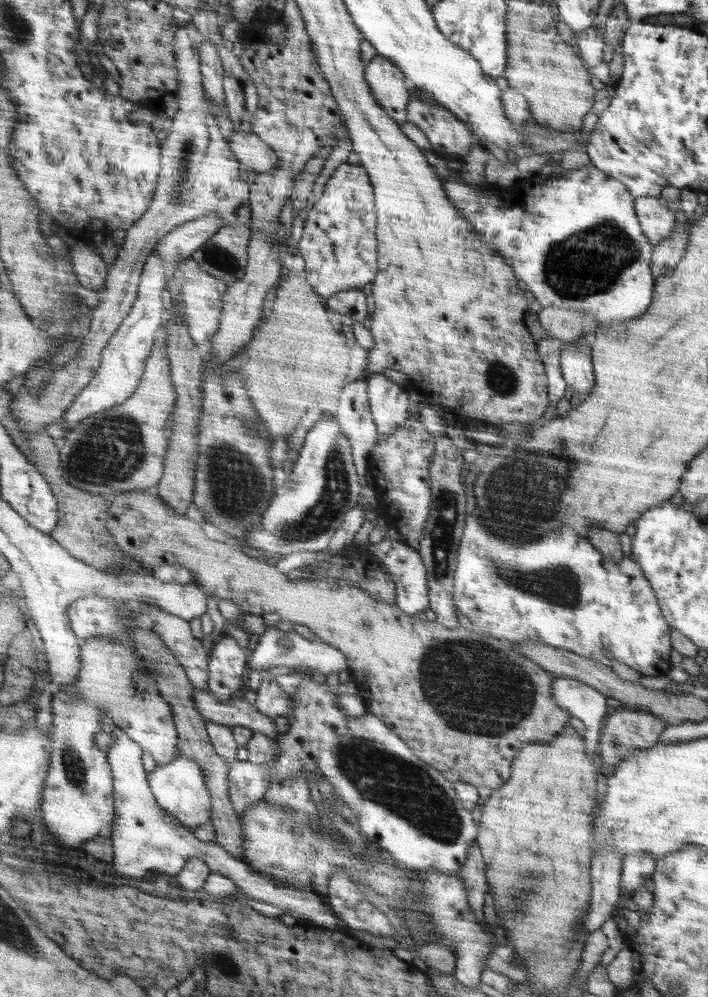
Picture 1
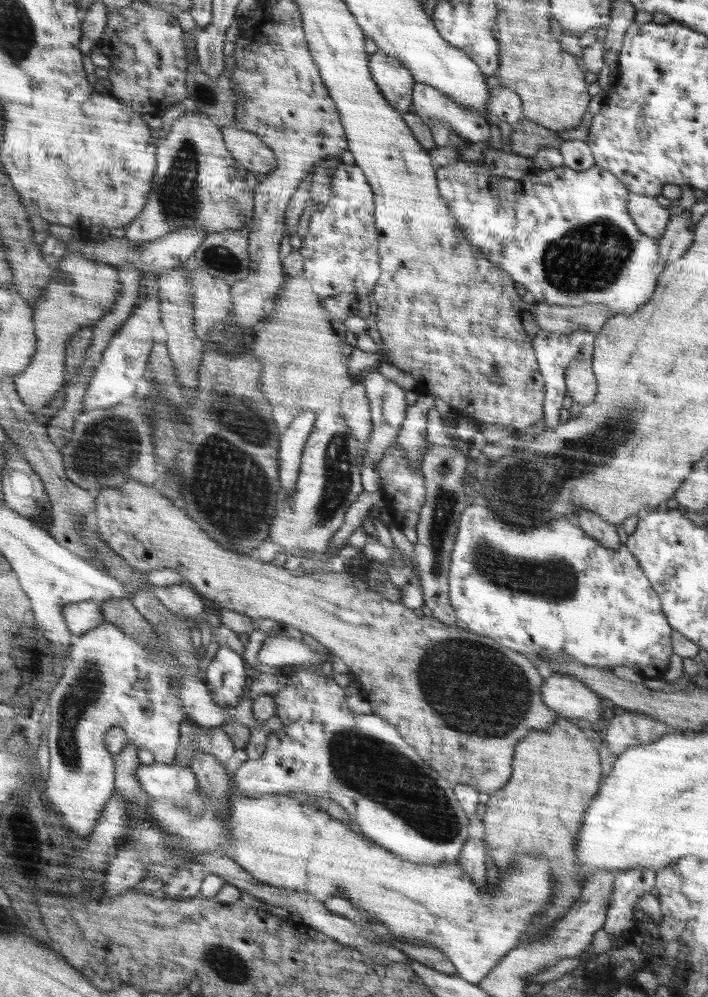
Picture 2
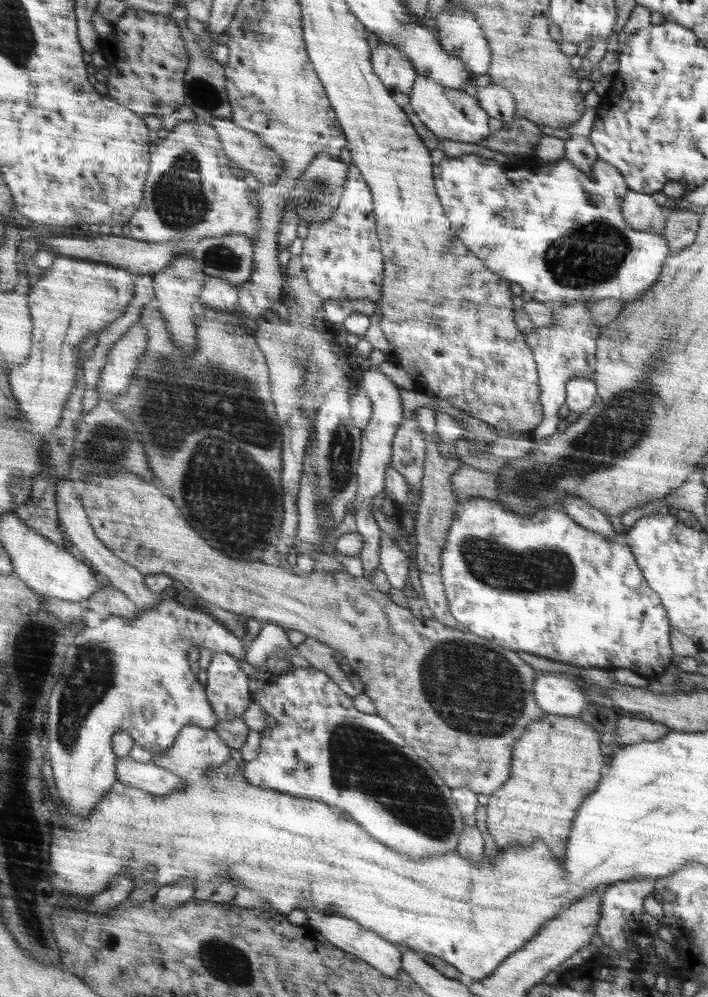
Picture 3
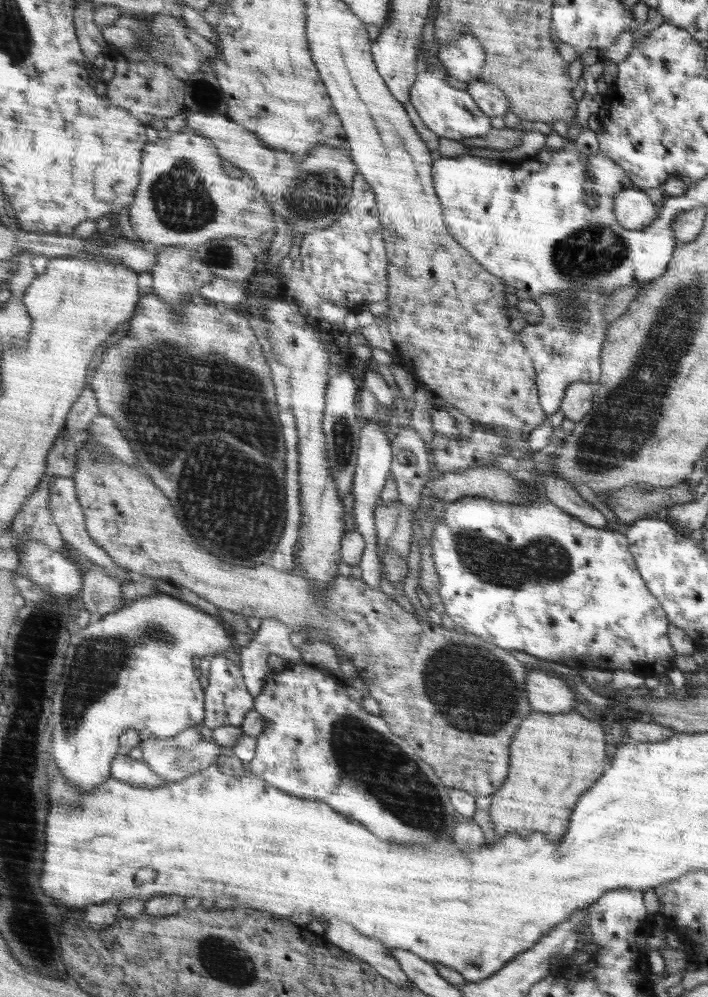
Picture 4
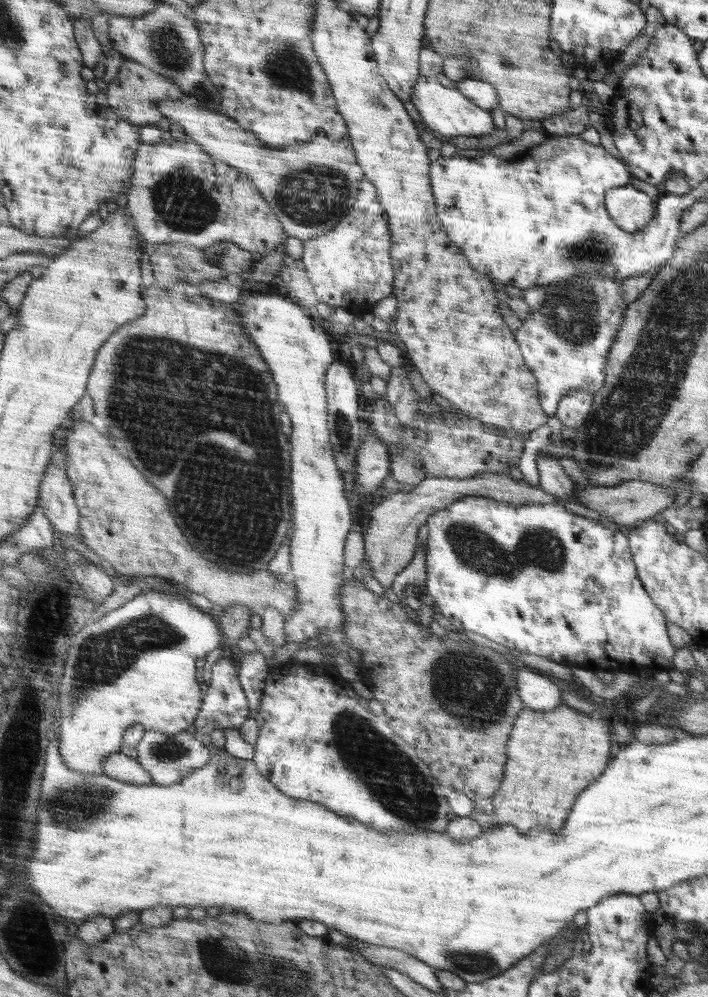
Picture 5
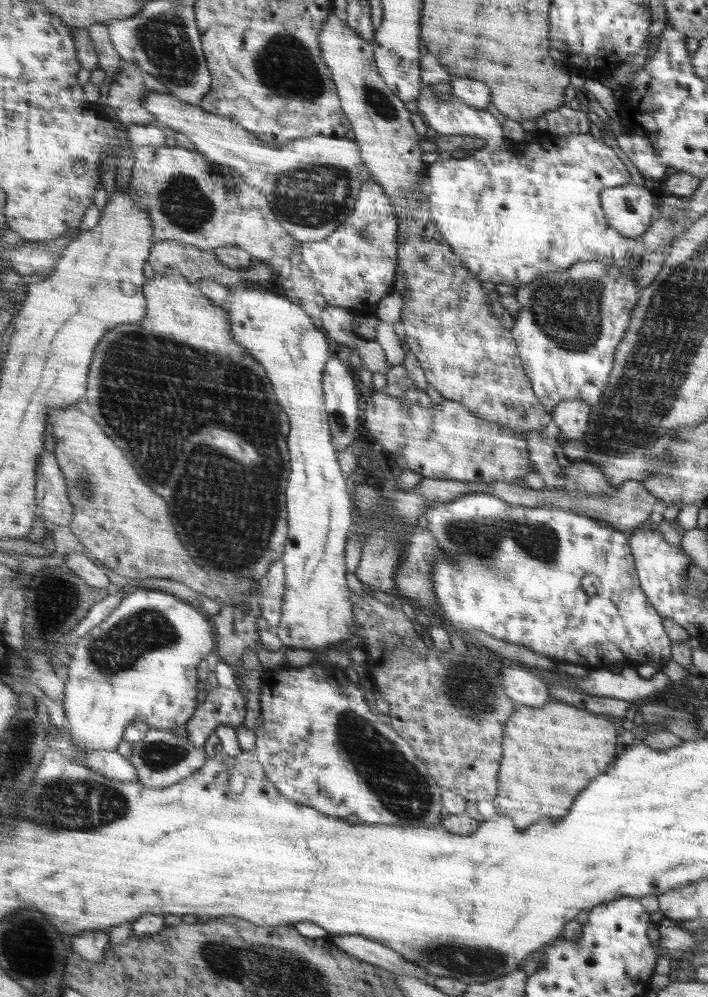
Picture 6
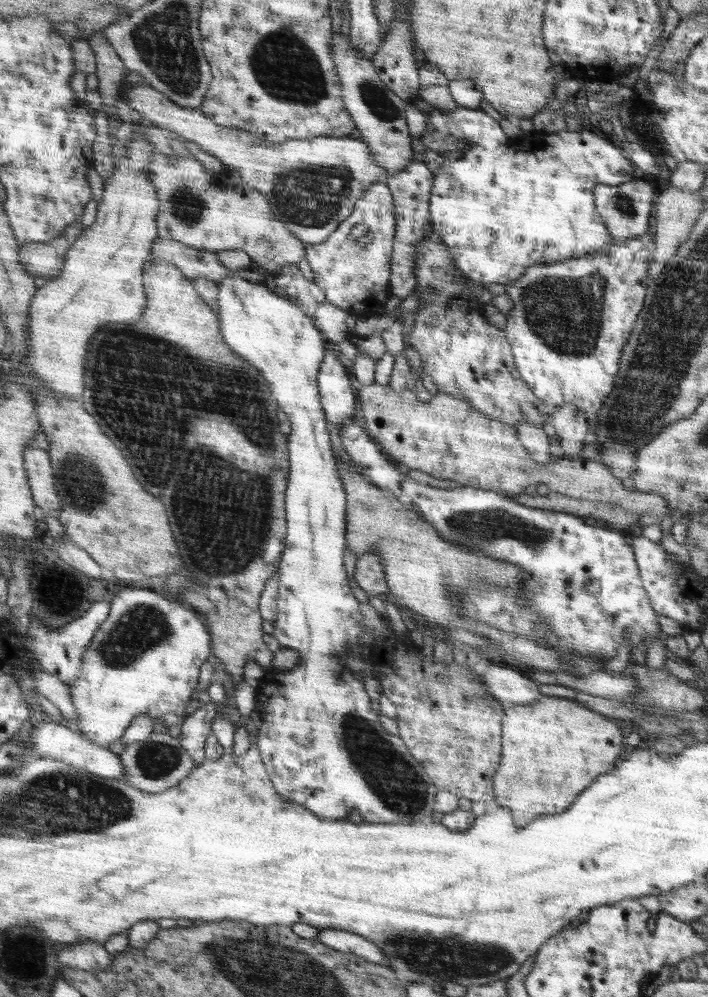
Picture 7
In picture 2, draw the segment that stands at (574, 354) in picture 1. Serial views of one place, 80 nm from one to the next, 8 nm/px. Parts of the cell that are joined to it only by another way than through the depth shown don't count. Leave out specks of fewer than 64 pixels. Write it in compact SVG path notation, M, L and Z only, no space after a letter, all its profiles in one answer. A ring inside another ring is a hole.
M576 360L567 368L567 395L582 408L592 404L596 394L596 379L591 363Z

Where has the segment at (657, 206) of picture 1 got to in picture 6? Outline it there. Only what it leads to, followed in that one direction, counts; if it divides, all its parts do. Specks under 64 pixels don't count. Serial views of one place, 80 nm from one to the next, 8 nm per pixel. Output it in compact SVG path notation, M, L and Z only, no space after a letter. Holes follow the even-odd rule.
M629 183L604 189L600 199L610 225L626 238L642 236L651 226L654 198L644 185Z

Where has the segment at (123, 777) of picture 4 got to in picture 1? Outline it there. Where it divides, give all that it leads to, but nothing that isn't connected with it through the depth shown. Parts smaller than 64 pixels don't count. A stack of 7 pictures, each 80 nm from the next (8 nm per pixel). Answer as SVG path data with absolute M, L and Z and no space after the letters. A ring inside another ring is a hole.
M172 760L147 774L147 782L159 805L186 827L196 828L211 818L211 796L200 767L190 760Z

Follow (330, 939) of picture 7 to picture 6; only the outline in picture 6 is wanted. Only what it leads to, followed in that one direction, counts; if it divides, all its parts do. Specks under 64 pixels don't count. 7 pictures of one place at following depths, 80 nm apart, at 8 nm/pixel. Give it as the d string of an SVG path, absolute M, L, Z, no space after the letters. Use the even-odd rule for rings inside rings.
M328 934L328 937L340 948L340 951L355 955L355 958L362 959L364 962L383 967L384 970L395 974L401 973L407 977L418 978L418 980L425 981L430 978L426 971L422 971L420 967L402 959L402 956L398 955L393 949L379 942L349 934Z

